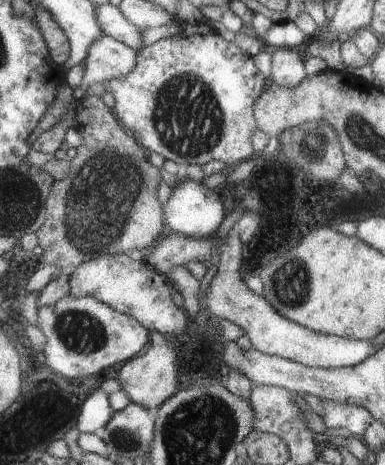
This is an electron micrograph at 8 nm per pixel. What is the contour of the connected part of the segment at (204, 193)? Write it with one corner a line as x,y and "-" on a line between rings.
186,175
173,190
170,199
164,205
164,218
170,233
178,233
194,241
216,237
220,223
224,221
224,207
222,207
220,195
214,189
208,189
200,181
194,181

